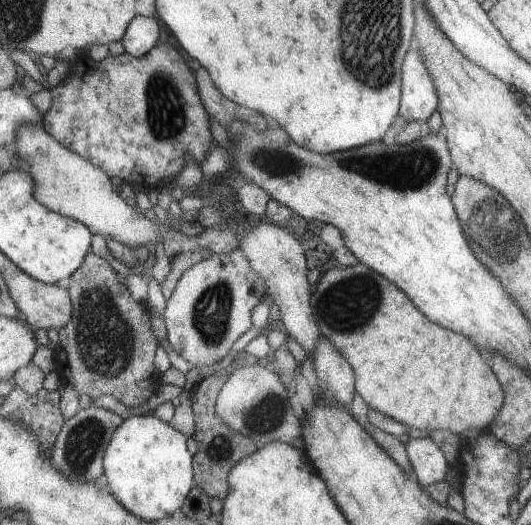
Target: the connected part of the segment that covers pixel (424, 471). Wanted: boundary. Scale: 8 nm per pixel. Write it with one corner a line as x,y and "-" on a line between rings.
410,438
405,448
420,486
425,487
445,479
450,467
432,438

